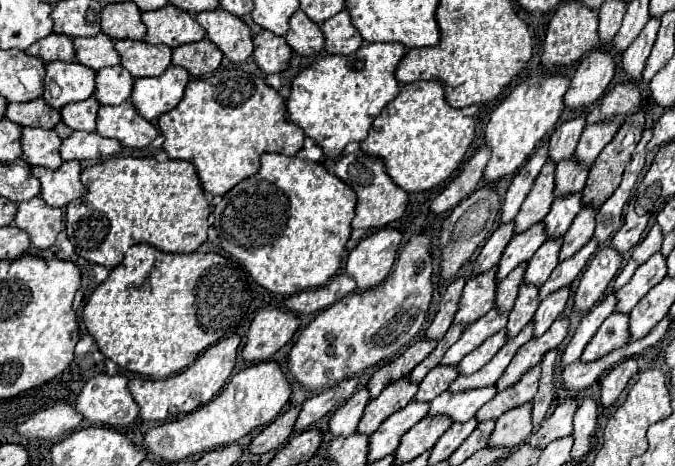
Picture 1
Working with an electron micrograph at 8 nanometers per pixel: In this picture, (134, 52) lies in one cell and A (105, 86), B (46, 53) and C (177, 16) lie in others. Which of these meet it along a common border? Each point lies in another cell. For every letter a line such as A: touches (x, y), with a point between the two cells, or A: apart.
A: touches (127, 70)
B: apart
C: touches (158, 43)

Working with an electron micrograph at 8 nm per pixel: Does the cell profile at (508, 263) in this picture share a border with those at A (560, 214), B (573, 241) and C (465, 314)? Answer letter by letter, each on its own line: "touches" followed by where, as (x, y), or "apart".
A: touches (544, 230)
B: apart
C: touches (495, 274)

